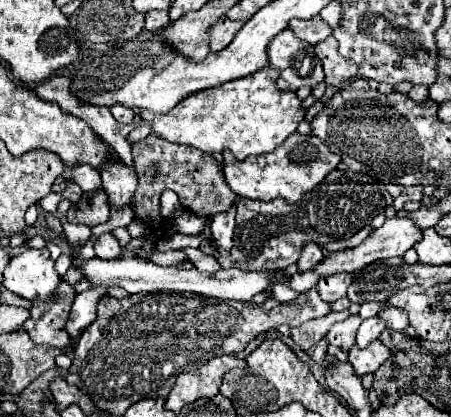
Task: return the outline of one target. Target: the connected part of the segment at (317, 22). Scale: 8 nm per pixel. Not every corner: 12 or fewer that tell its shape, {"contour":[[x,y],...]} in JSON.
{"contour":[[321,16],[289,22],[289,28],[313,46],[331,36]]}

